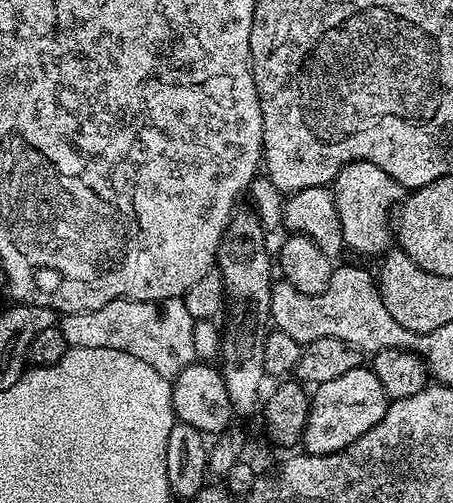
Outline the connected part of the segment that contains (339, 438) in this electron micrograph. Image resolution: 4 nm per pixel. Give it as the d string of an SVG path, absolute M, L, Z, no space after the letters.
M366 365L353 368L353 372L345 372L345 376L337 376L337 380L325 380L325 384L314 387L311 394L309 416L303 429L302 449L308 454L332 454L343 450L353 440L365 436L373 424L385 416L389 399L385 388L381 388L381 380Z

